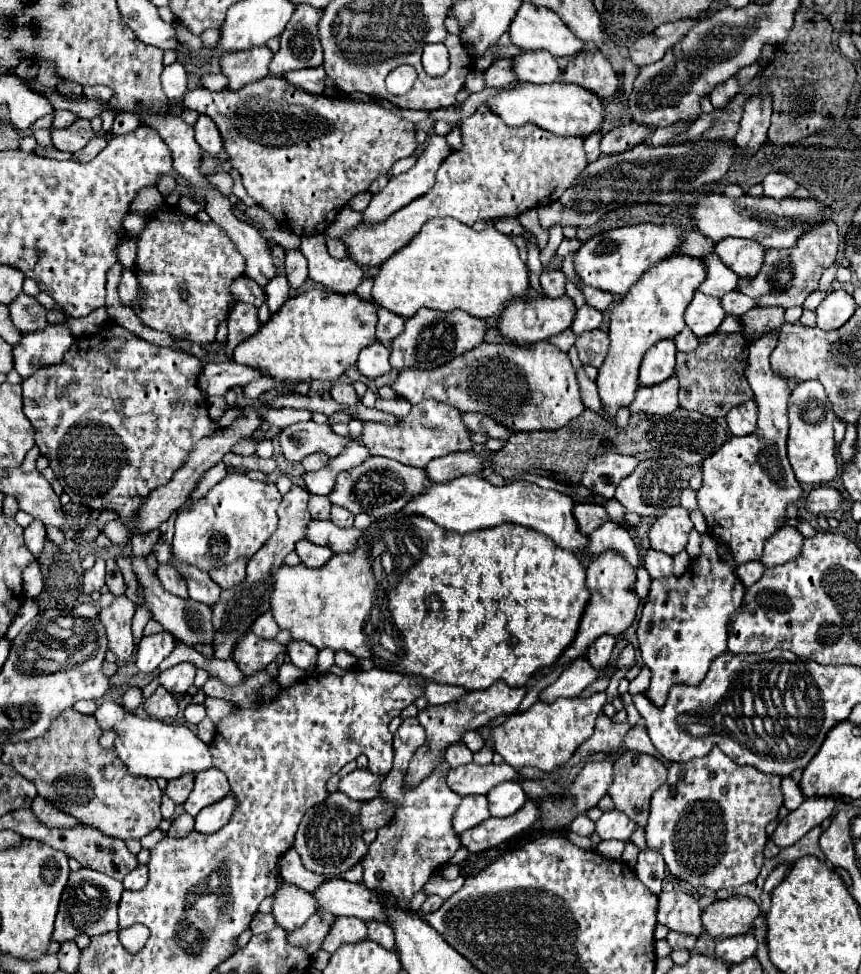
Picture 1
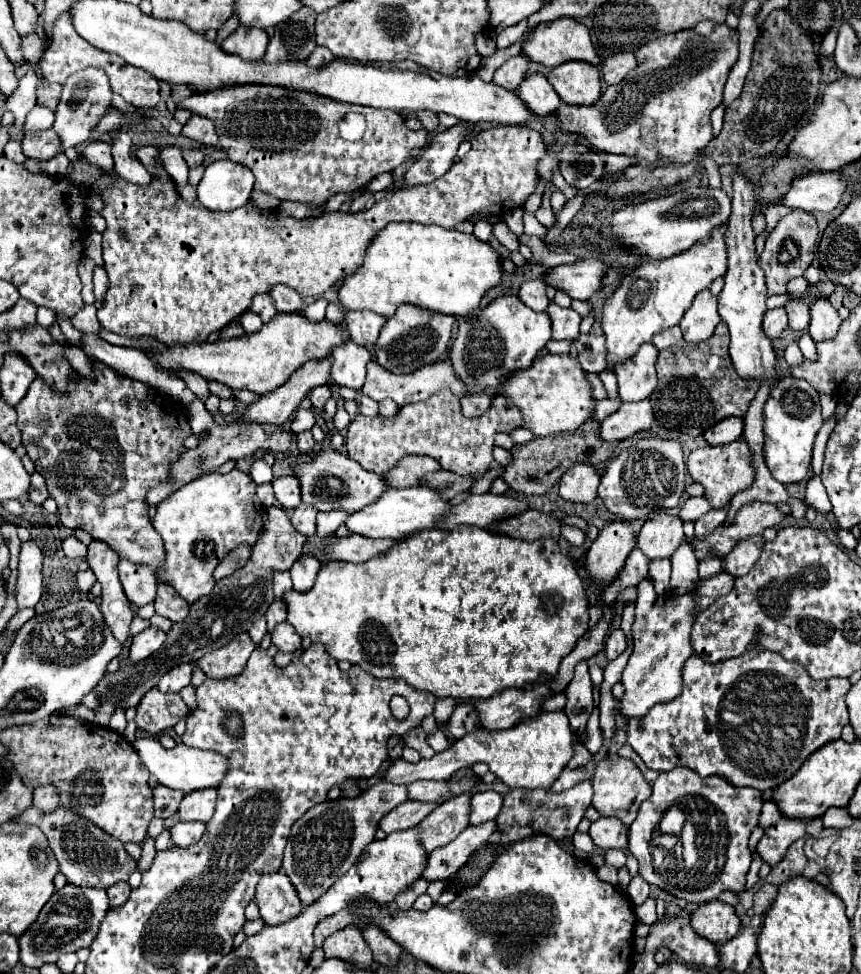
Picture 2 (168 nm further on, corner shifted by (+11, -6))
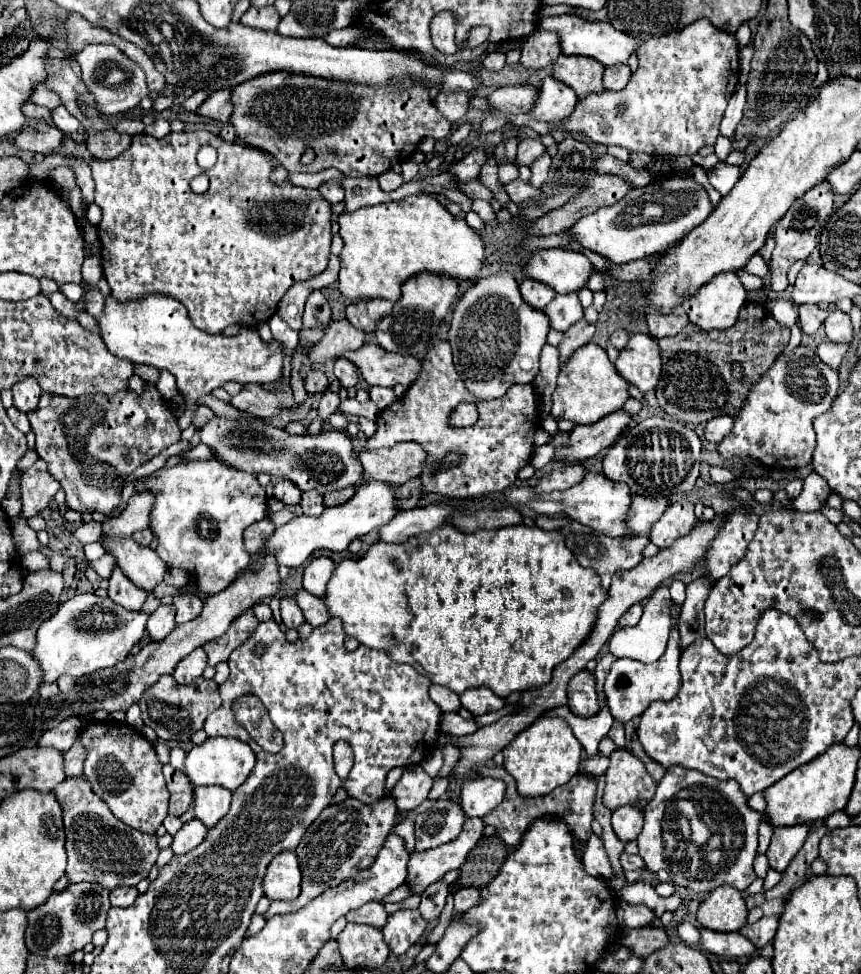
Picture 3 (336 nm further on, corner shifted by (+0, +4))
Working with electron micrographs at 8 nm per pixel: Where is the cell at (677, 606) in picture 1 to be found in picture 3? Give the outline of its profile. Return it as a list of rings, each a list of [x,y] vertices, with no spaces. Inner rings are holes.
[[[672,601],[670,603],[670,623],[672,623],[670,625],[670,639],[668,639],[664,655],[658,661],[646,665],[642,661],[618,659],[612,663],[612,669],[610,669],[606,683],[604,683],[604,691],[606,691],[608,707],[610,707],[610,713],[614,715],[614,719],[626,723],[632,717],[642,715],[652,701],[670,701],[680,691],[682,677],[680,677],[678,661],[682,655],[682,645],[680,645],[680,633],[678,633],[678,619],[680,619],[680,605],[676,605]]]

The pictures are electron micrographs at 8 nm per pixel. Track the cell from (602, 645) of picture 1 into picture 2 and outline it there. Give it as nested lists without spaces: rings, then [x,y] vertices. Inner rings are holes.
[[[581,661],[581,665],[575,667],[575,677],[571,679],[571,683],[565,689],[565,713],[569,717],[569,725],[571,729],[575,729],[575,733],[583,733],[589,721],[589,715],[593,711],[593,683],[587,671],[587,661]]]

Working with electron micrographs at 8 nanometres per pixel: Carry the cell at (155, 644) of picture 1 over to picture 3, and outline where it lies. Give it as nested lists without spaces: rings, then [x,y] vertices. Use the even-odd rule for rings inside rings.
[[[160,605],[148,619],[146,631],[152,641],[162,641],[172,629],[176,627],[174,621],[174,605]]]

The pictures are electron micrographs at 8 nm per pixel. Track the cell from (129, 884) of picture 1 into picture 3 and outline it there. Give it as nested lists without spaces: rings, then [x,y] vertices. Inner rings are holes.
[[[116,887],[112,893],[110,893],[110,903],[114,907],[130,907],[138,897],[138,891],[136,887]]]

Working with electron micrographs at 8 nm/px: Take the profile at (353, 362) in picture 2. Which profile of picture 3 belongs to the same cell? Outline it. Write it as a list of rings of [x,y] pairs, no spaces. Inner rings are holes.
[[[340,357],[334,363],[334,375],[336,375],[336,379],[340,381],[342,387],[350,389],[350,387],[356,387],[358,377],[360,377],[360,371],[358,371],[358,367],[350,359]]]

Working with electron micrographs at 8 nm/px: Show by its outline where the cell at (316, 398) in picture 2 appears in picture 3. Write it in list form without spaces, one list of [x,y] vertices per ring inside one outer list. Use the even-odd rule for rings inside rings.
[[[314,369],[314,371],[310,371],[310,373],[306,375],[306,391],[308,391],[308,393],[324,393],[324,391],[328,389],[328,385],[330,385],[330,381],[328,381],[326,375],[324,375],[322,371],[318,371],[318,369]]]

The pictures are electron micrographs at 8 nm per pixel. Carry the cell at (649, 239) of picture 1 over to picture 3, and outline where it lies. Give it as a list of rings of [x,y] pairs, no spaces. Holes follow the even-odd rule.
[[[548,249],[536,251],[526,267],[526,275],[548,283],[556,289],[556,293],[576,293],[586,287],[594,265],[582,253],[570,249],[554,249],[550,265],[548,265]]]

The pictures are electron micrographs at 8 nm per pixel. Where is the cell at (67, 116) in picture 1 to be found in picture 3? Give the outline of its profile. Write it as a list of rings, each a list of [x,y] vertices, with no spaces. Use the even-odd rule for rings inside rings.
[[[88,45],[80,55],[76,55],[76,61],[82,67],[82,83],[88,87],[88,93],[94,95],[96,109],[102,115],[128,113],[148,95],[142,69],[112,45]]]

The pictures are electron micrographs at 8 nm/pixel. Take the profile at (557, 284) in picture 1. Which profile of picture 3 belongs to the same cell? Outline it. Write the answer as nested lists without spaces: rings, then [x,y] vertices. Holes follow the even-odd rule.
[[[524,277],[520,281],[520,293],[522,293],[524,301],[534,309],[544,309],[548,305],[548,301],[552,301],[556,297],[556,291],[550,285],[534,281],[530,277]]]

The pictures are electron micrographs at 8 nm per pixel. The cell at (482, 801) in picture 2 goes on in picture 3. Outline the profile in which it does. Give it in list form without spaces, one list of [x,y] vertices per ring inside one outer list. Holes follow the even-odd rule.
[[[474,777],[462,785],[460,803],[468,817],[484,817],[504,801],[506,785],[494,777]]]

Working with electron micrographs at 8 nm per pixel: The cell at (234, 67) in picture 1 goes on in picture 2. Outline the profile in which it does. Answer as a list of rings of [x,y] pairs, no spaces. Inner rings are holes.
[[[237,27],[227,39],[223,39],[221,47],[227,53],[235,53],[247,61],[259,61],[265,55],[265,47],[269,37],[265,31],[257,31],[257,27]]]

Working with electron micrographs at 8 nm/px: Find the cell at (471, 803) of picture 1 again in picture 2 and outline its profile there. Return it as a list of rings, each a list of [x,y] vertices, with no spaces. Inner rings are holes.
[[[469,793],[451,797],[417,825],[421,829],[419,839],[427,853],[445,847],[465,827],[469,827],[469,799]]]

